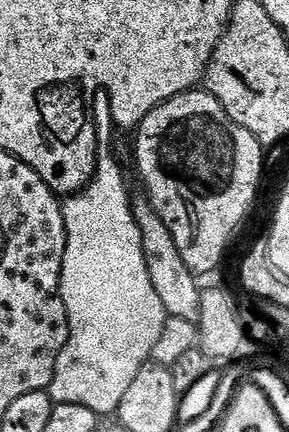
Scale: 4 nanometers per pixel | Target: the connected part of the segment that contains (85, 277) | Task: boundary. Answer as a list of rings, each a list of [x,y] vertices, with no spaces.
[[[101,156],[87,185],[63,202],[68,238],[62,259],[60,294],[68,312],[68,338],[62,355],[58,355],[50,386],[56,405],[81,405],[90,407],[97,415],[115,414],[138,371],[149,364],[154,343],[158,343],[158,335],[162,335],[166,314],[150,279],[142,249],[142,231],[138,231],[132,214],[133,200],[133,194],[128,194],[128,177],[123,167],[112,157]]]

